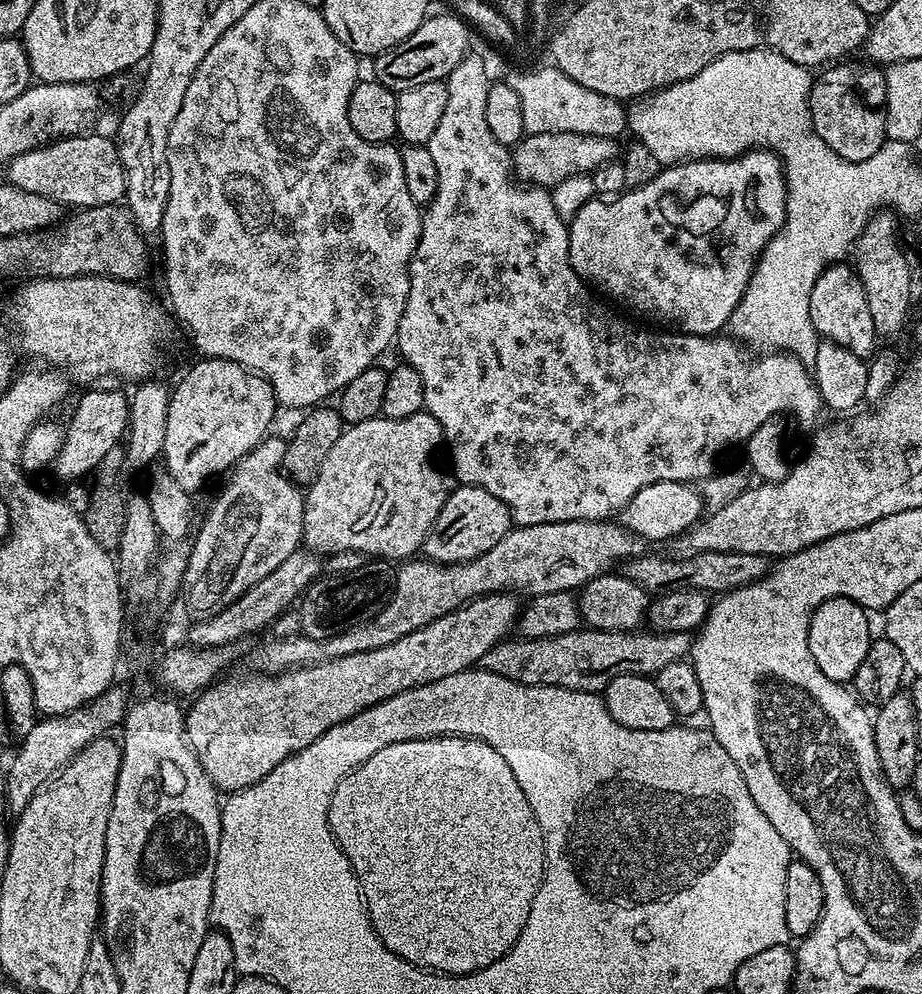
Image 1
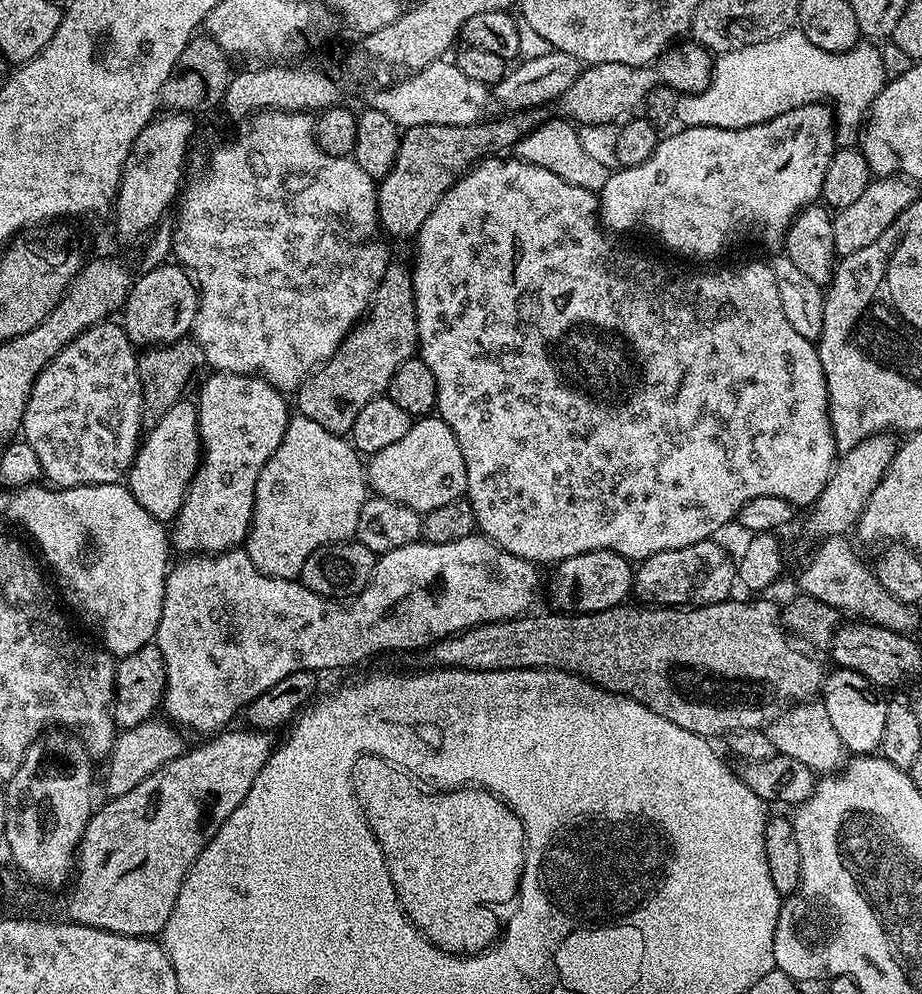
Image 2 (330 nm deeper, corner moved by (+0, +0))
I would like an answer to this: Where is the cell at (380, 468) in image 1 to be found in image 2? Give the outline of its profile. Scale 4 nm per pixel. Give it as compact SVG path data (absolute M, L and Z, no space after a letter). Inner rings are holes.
M438 414L419 417L406 438L386 446L386 450L371 453L366 479L375 495L410 506L421 514L461 499L468 490L466 462L462 462L458 438L454 438L454 430Z

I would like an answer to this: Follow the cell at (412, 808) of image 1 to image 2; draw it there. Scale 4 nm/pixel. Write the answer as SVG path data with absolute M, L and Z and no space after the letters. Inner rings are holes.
M360 756L352 764L355 803L368 822L368 829L375 834L378 846L382 846L396 898L412 925L434 946L449 954L483 952L501 935L506 909L520 891L526 847L522 822L510 805L487 788L461 786L455 790L440 790L435 793L437 796L428 797L416 789L415 783L417 781L403 768L380 756Z

